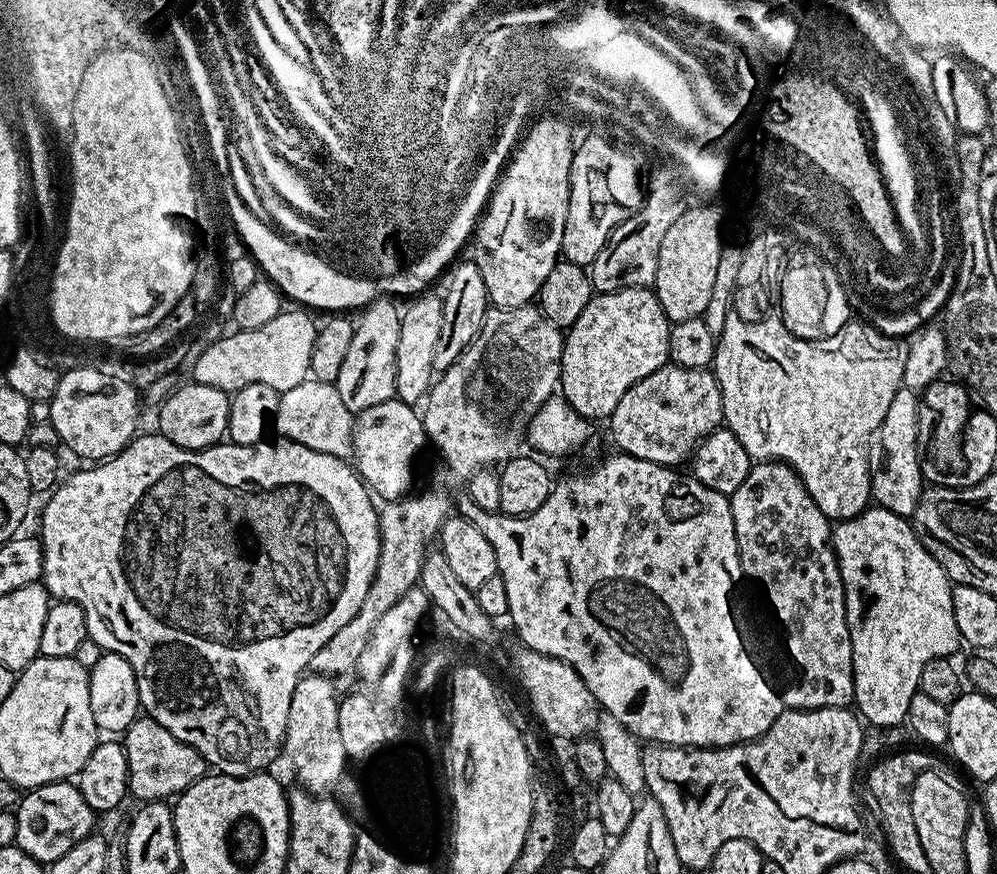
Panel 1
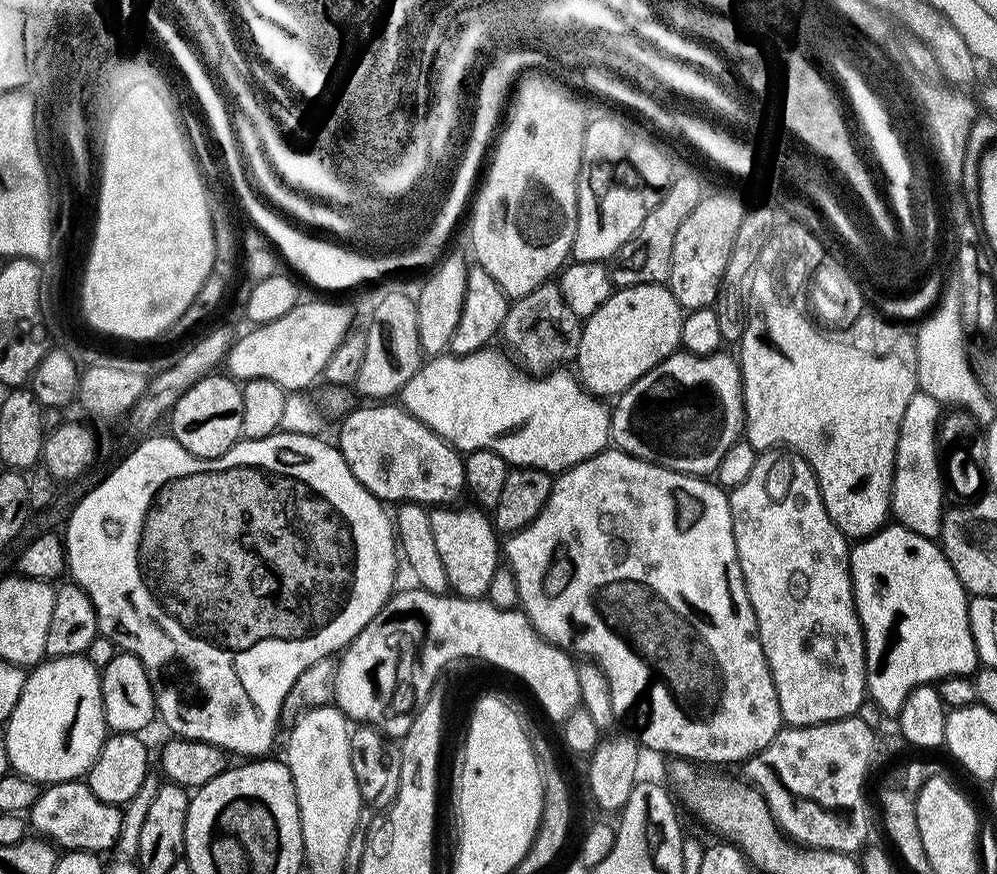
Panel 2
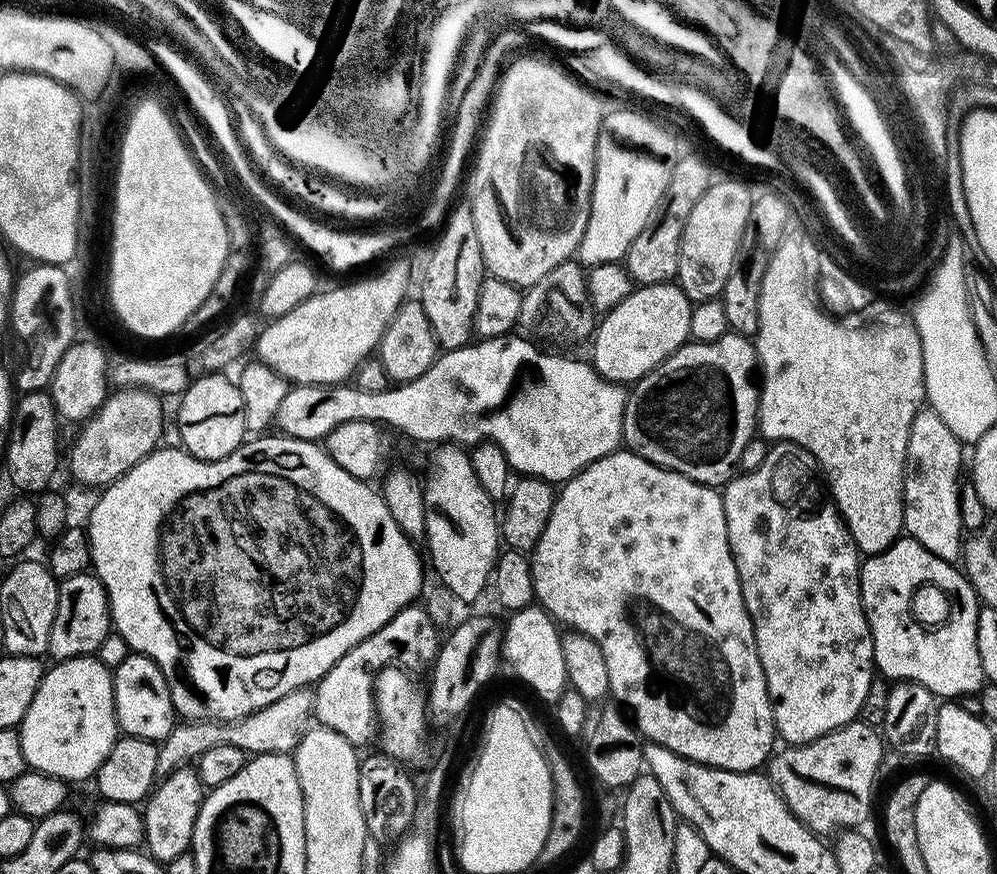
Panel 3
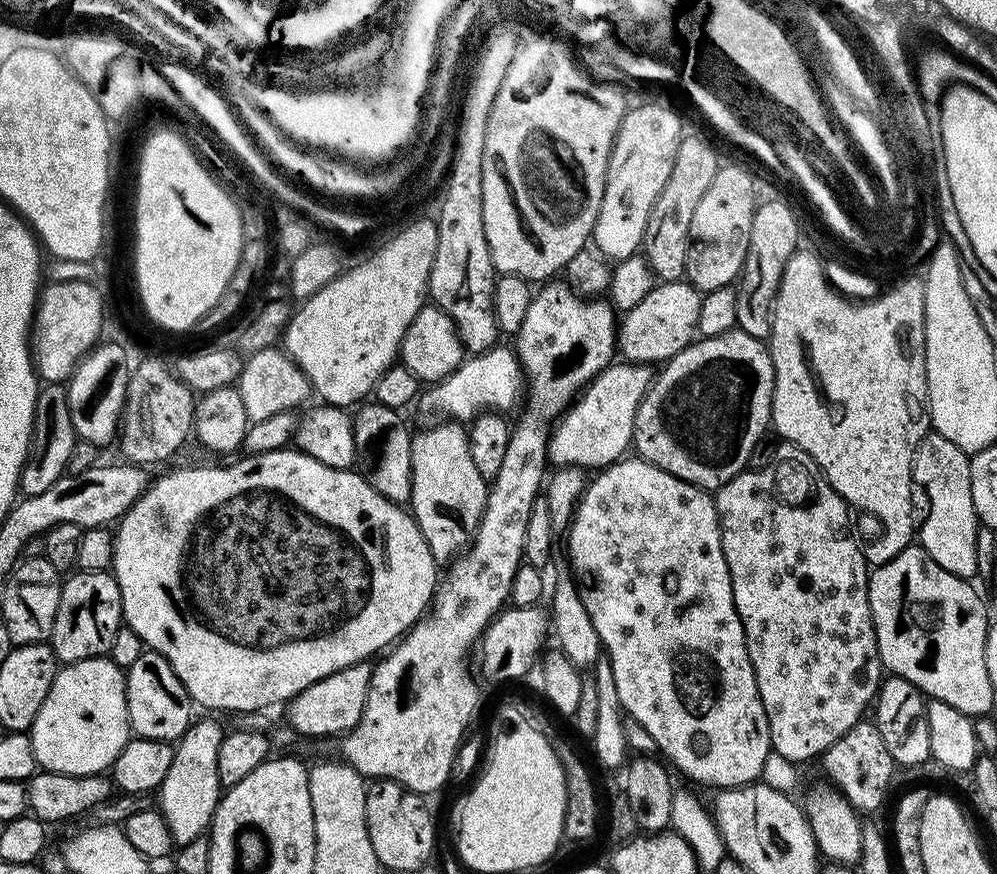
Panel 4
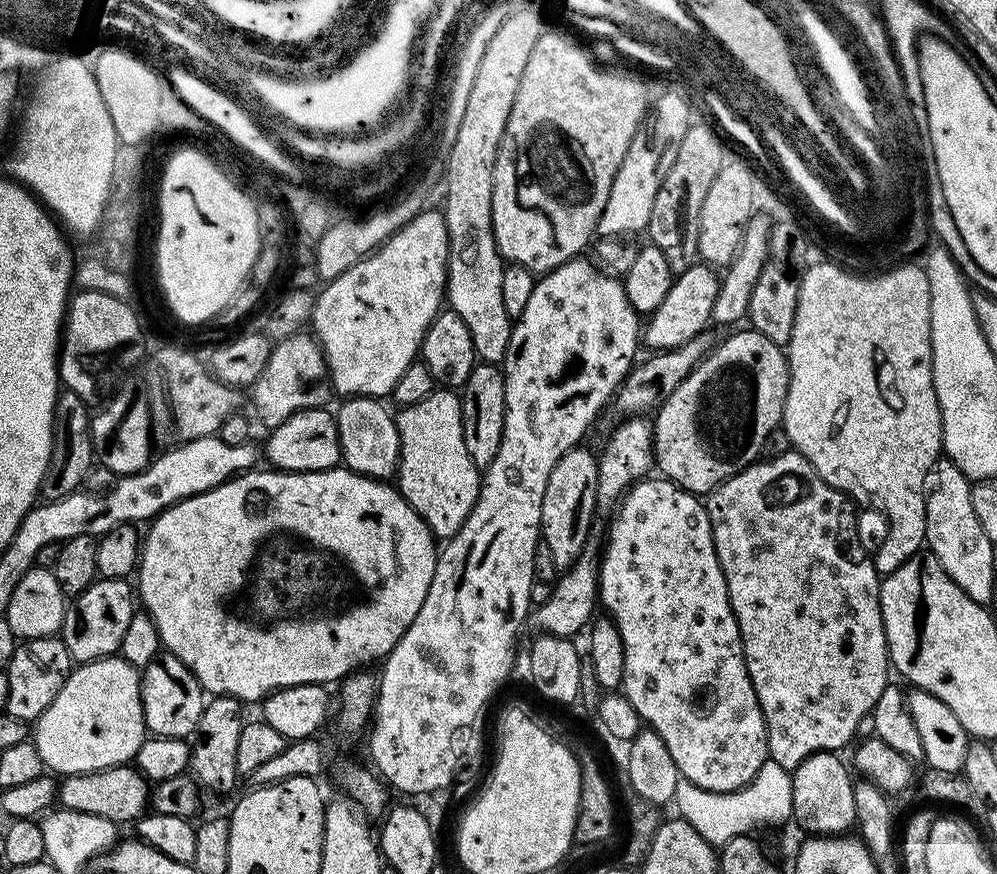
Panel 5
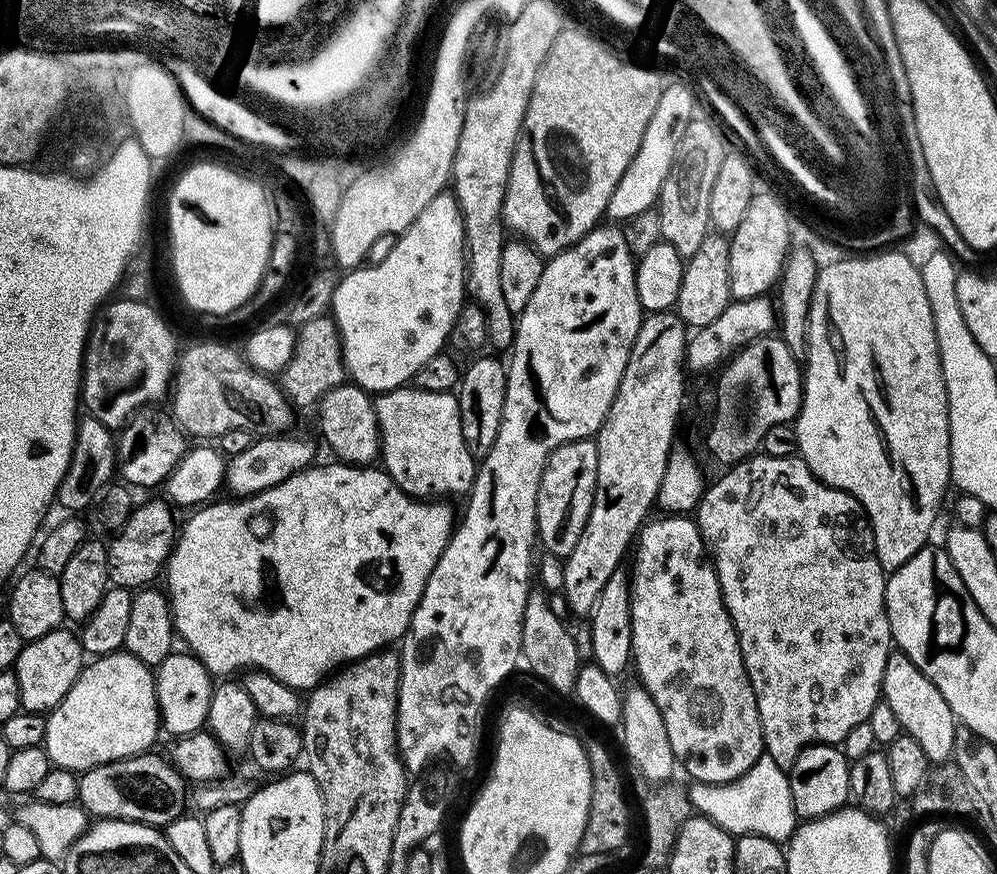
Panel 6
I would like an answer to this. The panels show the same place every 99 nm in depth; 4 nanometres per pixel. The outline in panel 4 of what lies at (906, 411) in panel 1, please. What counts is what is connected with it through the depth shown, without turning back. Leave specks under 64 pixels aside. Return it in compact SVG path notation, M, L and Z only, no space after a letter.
M935 434L921 439L912 458L913 481L924 487L924 496L928 499L924 525L918 528L919 547L926 549L930 559L938 562L942 570L965 578L977 575L975 542L978 521L971 501L970 466L969 453Z

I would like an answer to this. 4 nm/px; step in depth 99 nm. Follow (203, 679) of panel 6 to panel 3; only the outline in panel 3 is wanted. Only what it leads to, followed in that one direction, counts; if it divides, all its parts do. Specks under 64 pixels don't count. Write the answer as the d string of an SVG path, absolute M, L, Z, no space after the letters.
M130 654L114 669L114 706L119 731L126 736L137 736L153 742L164 741L178 724L176 707L170 698L170 686L162 670L149 656Z

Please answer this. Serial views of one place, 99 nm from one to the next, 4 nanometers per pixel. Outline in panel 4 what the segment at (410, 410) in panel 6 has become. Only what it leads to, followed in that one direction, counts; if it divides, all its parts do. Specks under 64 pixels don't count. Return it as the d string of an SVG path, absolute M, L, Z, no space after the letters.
M436 422L433 428L424 428L412 438L412 498L410 511L416 524L422 530L430 546L430 554L437 562L452 562L469 547L475 537L480 520L484 517L484 507L488 501L489 481L478 474L474 458L470 458L470 446L465 425L460 422Z

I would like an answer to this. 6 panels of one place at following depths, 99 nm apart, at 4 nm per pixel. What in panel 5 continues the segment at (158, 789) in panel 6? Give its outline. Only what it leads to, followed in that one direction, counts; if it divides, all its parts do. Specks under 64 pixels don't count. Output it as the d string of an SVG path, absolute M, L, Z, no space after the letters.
M120 764L116 768L103 768L97 772L73 772L65 775L58 784L58 804L61 808L78 810L82 814L98 814L98 818L113 820L120 826L123 825L123 820L132 822L145 815L146 809L149 807L149 793L150 784L144 779L143 774L134 766Z

